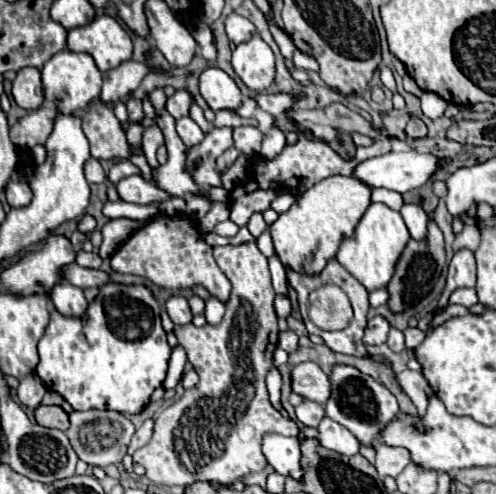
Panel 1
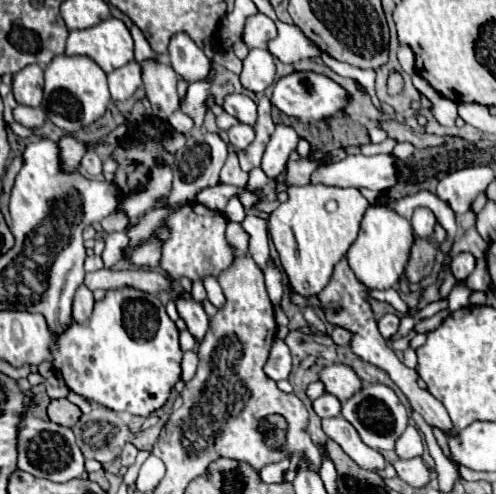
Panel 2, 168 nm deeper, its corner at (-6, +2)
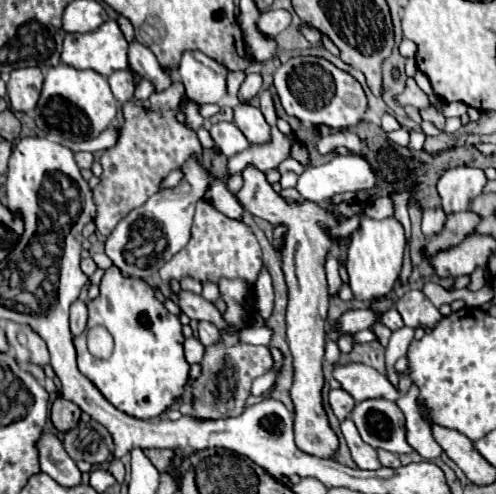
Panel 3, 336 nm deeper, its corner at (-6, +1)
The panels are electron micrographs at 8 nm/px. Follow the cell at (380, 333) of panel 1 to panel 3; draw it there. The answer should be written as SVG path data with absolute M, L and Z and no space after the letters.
M392 307L392 309L388 309L382 317L380 317L380 321L388 327L388 329L400 329L400 327L404 327L404 323L402 323L402 317L400 317L400 313Z

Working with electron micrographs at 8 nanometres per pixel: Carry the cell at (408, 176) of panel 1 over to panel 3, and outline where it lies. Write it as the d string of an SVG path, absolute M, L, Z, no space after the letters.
M358 155L336 157L318 167L306 167L298 177L296 191L306 201L328 201L336 193L374 187L374 173L366 159Z

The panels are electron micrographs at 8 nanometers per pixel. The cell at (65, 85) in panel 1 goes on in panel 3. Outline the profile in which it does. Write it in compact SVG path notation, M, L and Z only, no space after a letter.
M56 65L48 69L40 101L32 111L36 127L42 135L66 143L66 141L88 141L98 137L104 129L114 123L118 113L118 101L114 99L108 79L96 71L78 71L70 65Z

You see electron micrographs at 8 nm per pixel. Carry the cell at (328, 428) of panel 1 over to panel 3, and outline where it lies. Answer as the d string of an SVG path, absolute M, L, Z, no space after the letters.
M348 417L342 421L342 433L344 433L344 439L352 451L352 457L356 461L356 465L360 469L380 469L380 461L378 461L378 455L376 455L376 449L372 449L368 443L362 441L354 421Z

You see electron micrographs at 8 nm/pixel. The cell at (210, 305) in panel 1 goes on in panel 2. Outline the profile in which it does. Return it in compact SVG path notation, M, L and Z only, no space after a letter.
M208 276L208 278L204 280L204 286L206 286L206 292L208 292L208 300L210 300L218 310L224 308L224 292L222 292L218 280L212 278L212 276Z

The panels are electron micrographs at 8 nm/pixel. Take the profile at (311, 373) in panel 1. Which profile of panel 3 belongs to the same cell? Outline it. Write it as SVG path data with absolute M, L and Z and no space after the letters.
M350 363L344 367L334 367L334 379L342 383L342 389L346 389L358 403L366 399L384 397L390 401L398 399L398 389L388 381L386 375L376 373L376 369L360 363Z

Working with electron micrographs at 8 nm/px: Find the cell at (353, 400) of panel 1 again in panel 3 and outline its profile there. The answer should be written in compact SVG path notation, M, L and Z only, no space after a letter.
M366 399L354 407L350 419L356 423L364 443L374 449L386 449L396 455L414 451L406 441L404 413L394 401Z

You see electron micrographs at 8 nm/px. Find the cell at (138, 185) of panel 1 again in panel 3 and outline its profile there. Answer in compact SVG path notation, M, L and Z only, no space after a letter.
M248 165L242 171L242 179L244 179L244 187L238 193L240 203L256 217L262 217L266 221L270 221L272 225L278 223L286 223L288 225L288 233L286 233L286 243L282 247L282 269L286 275L286 283L288 283L288 311L286 311L286 323L288 323L288 345L290 345L290 353L294 359L294 383L290 389L290 397L294 401L294 437L296 437L296 445L300 451L322 457L322 459L334 459L338 453L338 437L332 431L326 411L322 407L322 387L324 387L324 375L322 375L322 361L324 361L324 345L326 345L326 311L328 311L328 285L326 285L326 273L324 273L324 259L326 253L332 249L334 241L326 235L326 227L336 225L340 219L344 217L352 217L356 213L362 211L360 205L356 203L340 203L340 205L328 205L328 207L320 207L312 201L304 201L302 205L298 203L286 203L274 189L272 185L266 181L264 173L252 165Z

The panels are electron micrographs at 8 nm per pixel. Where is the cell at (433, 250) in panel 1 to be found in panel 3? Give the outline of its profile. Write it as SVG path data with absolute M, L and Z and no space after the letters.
M460 211L460 213L448 215L444 231L440 235L432 237L432 241L424 249L424 255L432 257L438 251L458 245L468 233L472 233L476 229L478 223L480 223L480 215L476 215L474 211Z

